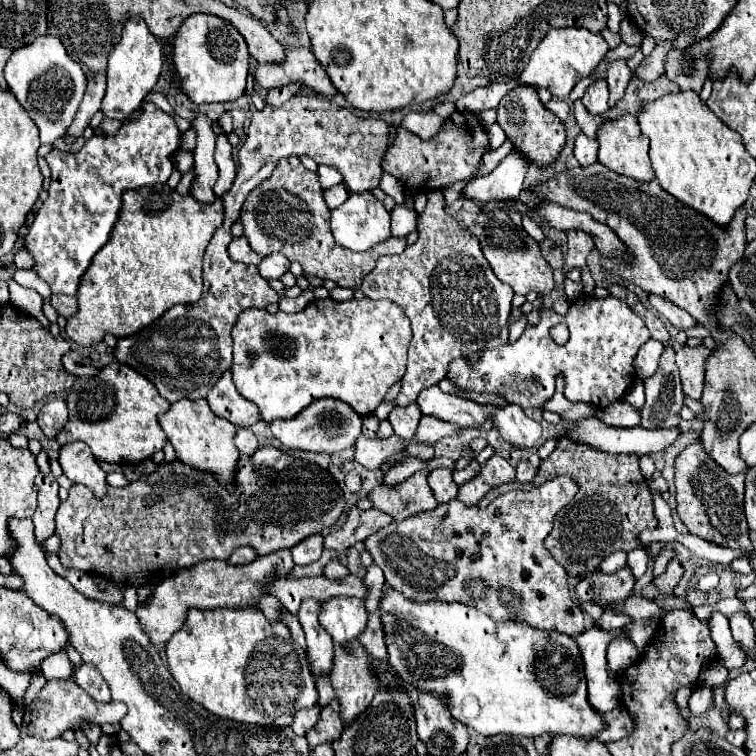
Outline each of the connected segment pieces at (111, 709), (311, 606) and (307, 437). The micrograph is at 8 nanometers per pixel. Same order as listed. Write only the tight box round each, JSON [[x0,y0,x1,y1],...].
[[19,679,127,739],[299,599,333,677],[271,399,361,453]]

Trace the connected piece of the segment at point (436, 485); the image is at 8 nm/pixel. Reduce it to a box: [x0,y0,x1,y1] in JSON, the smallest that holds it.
[429,467,457,503]

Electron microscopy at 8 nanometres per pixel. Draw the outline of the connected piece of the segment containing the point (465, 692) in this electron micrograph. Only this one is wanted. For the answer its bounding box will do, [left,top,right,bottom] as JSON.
[379,587,605,737]

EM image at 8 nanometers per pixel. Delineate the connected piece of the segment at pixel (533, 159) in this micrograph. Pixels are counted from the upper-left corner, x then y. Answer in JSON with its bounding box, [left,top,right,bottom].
[497,87,565,169]

